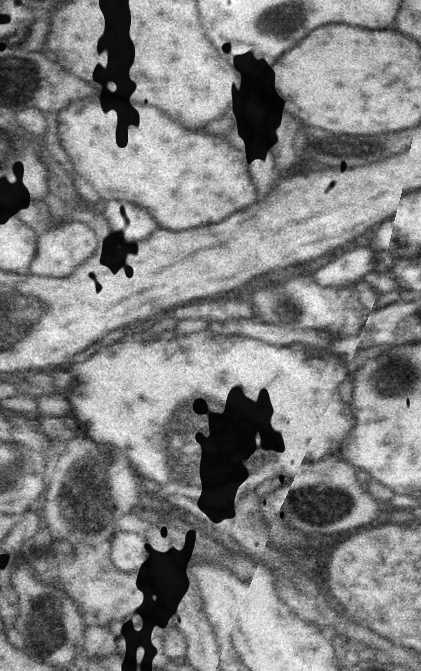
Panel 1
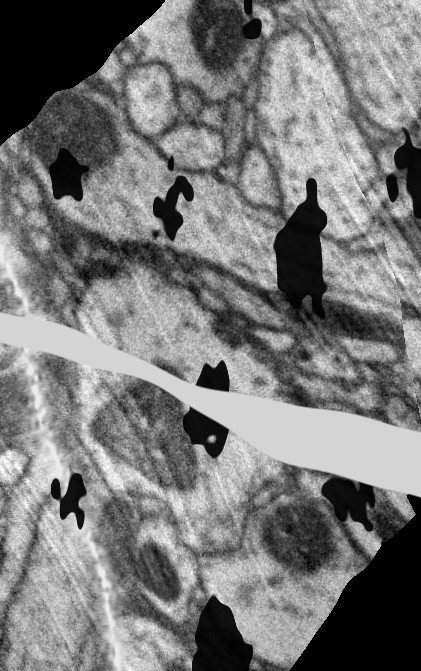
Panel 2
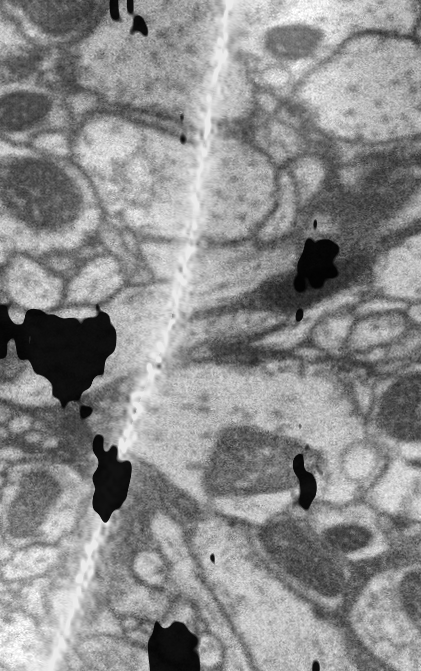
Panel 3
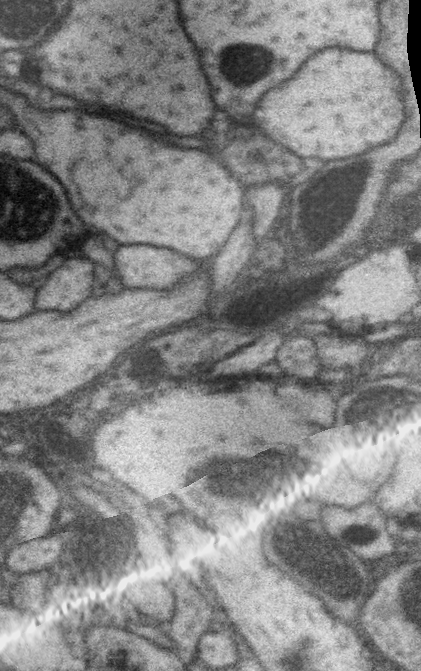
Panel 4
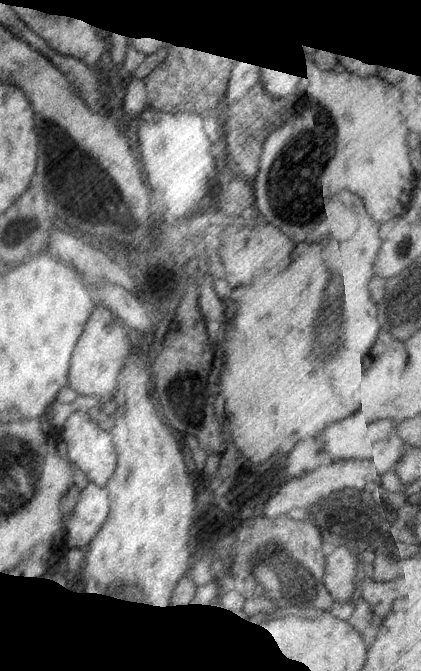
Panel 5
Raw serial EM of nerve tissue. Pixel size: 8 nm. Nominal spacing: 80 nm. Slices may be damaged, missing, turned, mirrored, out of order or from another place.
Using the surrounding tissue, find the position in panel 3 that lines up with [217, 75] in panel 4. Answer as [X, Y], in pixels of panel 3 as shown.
[255, 55]

